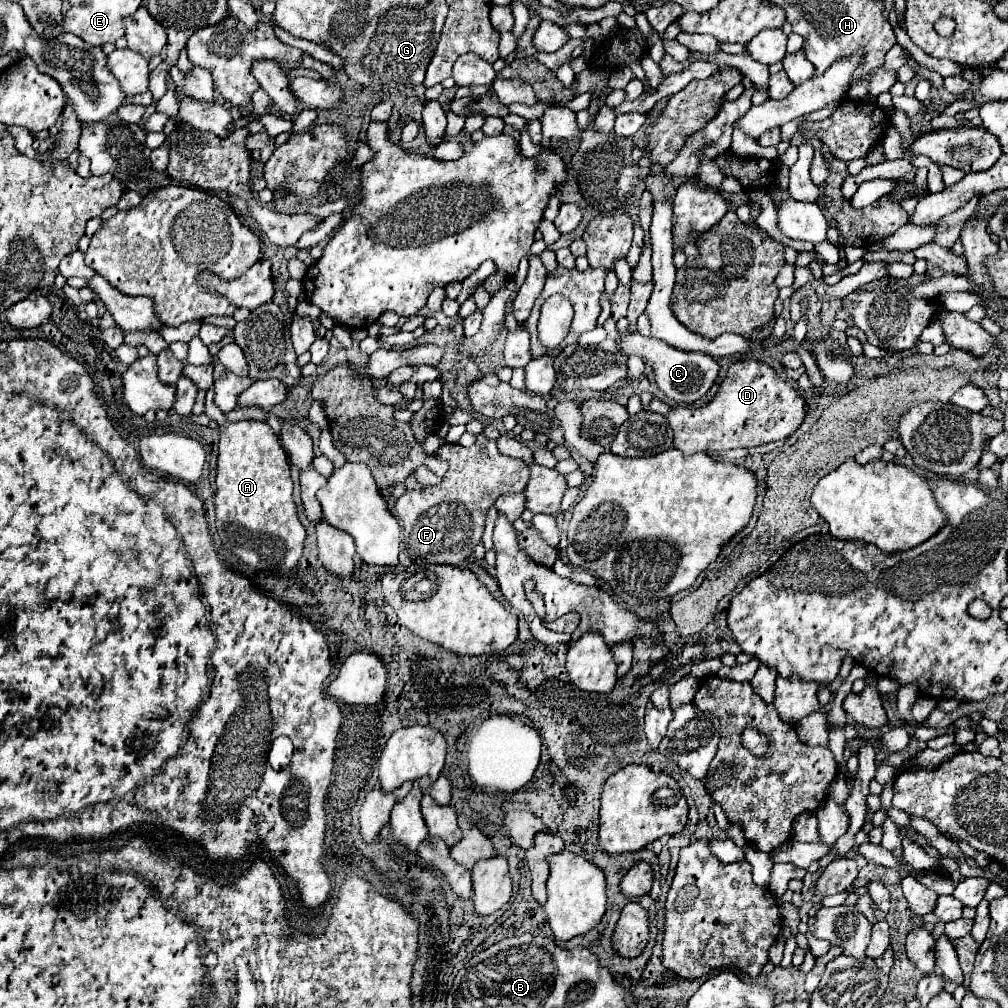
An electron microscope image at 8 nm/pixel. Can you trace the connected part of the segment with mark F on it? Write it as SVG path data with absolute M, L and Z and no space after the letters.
M477 434L473 446L463 448L459 444L445 444L437 450L437 456L449 462L449 470L439 486L425 490L405 490L393 508L399 518L405 546L413 562L417 564L453 564L469 558L475 544L483 536L487 510L501 494L521 492L529 482L529 468L515 458L503 456L497 450L497 442L483 434Z

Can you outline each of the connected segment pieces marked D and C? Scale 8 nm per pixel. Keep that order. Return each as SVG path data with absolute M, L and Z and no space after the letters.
M739 358L733 360L719 392L713 396L711 402L707 402L701 408L689 408L689 406L675 406L667 412L667 422L673 428L675 434L675 448L683 454L697 454L697 452L715 452L715 450L731 450L731 448L751 448L769 444L775 440L789 438L805 420L805 400L803 396L791 388L777 372L767 366L765 362L753 360L753 358Z
M639 332L635 334L623 334L619 338L619 346L623 354L639 354L643 360L647 360L657 376L657 386L661 392L665 392L667 398L679 402L679 404L693 404L695 400L703 398L707 390L715 384L715 378L719 374L719 364L701 352L681 352L677 348L669 348L669 344L657 340L657 338L645 338Z

